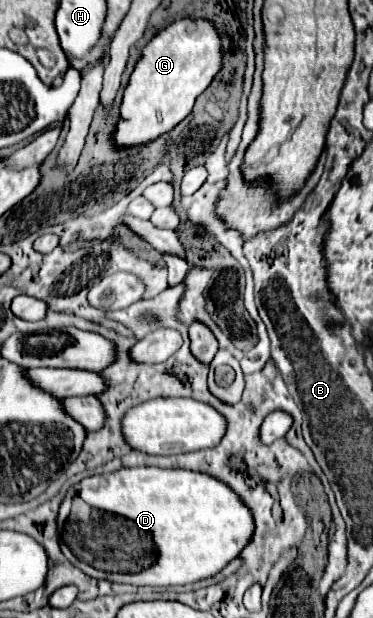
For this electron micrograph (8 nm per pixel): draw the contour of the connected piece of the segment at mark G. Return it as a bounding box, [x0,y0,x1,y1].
[112,20,222,148]

